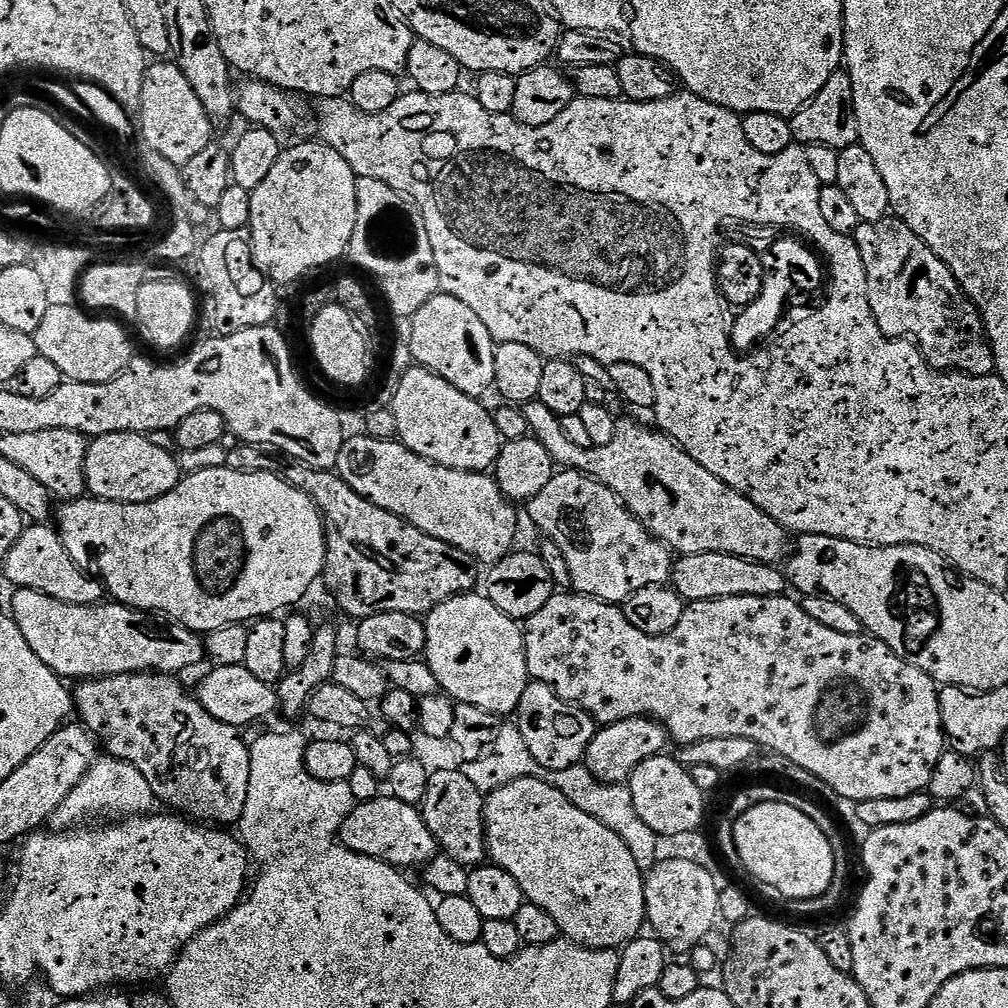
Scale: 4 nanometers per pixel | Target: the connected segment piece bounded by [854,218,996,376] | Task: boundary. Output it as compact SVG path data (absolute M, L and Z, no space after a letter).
M885 218L869 224L861 222L854 239L866 266L870 310L884 336L913 341L933 370L964 372L967 376L995 373L996 359L980 312L972 299L960 289L952 271L938 259L934 250L930 250L930 246L926 246L926 242L922 242L922 238L918 238L918 234L914 234L914 230L910 230L910 226L906 226L906 222L899 218Z

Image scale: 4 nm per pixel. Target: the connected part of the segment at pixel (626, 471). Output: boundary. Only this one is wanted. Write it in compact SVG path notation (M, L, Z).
M538 398L523 405L523 410L526 414L529 433L535 440L542 442L542 446L546 446L553 465L564 470L585 472L587 476L593 476L595 480L614 490L614 494L618 494L618 498L630 510L630 514L634 514L634 518L642 522L646 531L662 541L677 557L690 554L730 554L754 562L779 565L789 555L789 533L777 520L770 518L770 514L766 514L758 506L754 506L750 498L738 494L738 490L714 478L714 474L710 474L706 466L698 466L698 462L694 462L694 458L690 458L690 454L684 451L672 437L664 435L655 427L647 428L636 420L620 418L616 421L614 442L609 442L601 448L583 448L574 446L574 442L566 438L560 417Z

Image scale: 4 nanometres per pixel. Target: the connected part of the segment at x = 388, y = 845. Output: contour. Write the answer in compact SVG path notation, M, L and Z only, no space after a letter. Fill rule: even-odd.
M381 794L375 796L372 800L357 803L350 815L342 822L338 840L352 852L381 860L390 865L391 868L401 870L409 870L408 868L423 869L438 855L436 839L434 834L430 834L430 826L426 826L423 811L417 805L398 802L398 798L394 798L391 794Z

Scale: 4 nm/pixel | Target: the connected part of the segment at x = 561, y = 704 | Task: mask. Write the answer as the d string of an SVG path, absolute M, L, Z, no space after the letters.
M529 681L526 690L523 691L522 701L516 711L516 723L522 730L523 740L530 750L531 756L544 769L564 770L583 761L585 750L596 736L598 726L588 712L582 711L574 704L566 703L552 687L545 683Z

